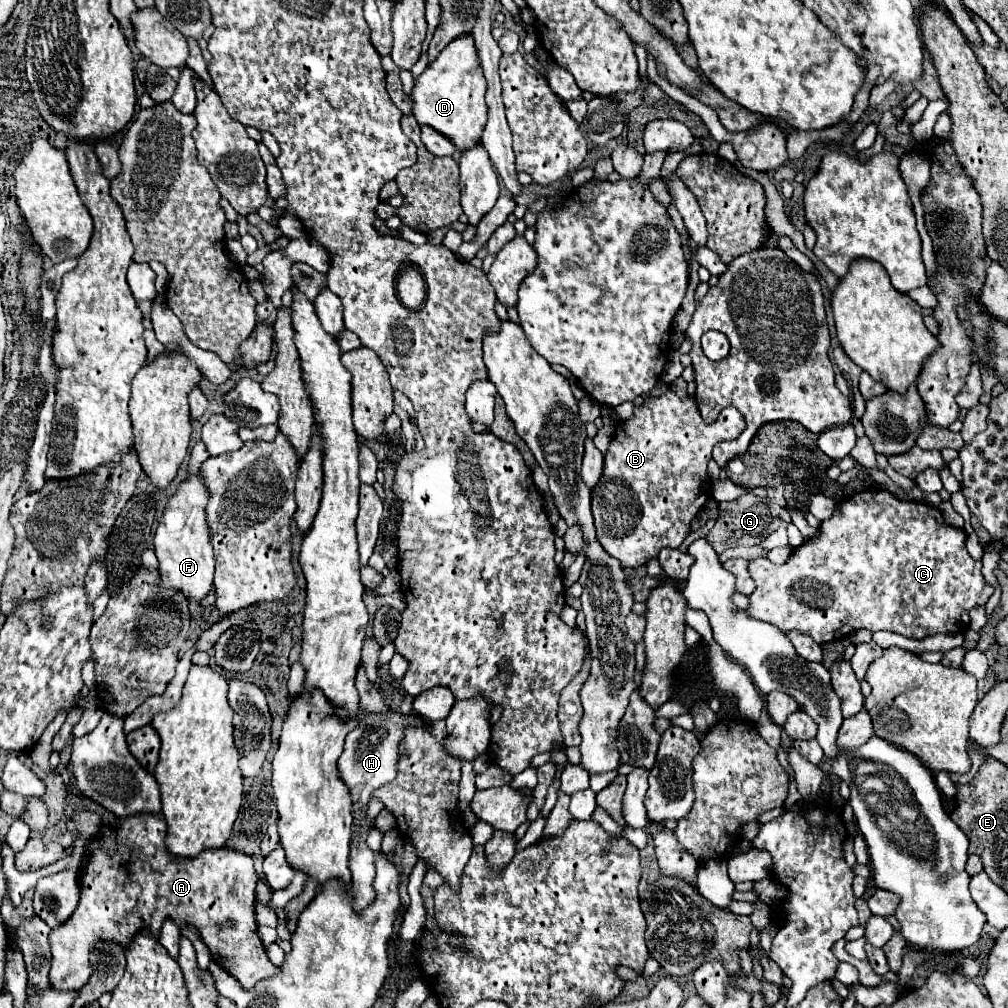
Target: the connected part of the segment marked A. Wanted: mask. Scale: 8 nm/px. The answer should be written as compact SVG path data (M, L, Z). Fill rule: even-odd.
M132 815L130 819L122 819L116 827L116 835L112 839L100 837L102 851L94 851L90 855L90 863L84 867L80 877L82 895L74 915L50 931L50 947L52 947L52 967L50 967L50 987L56 991L72 991L78 985L86 983L90 977L90 951L94 949L98 939L114 939L122 947L130 941L130 935L140 929L150 929L154 937L160 935L160 927L166 917L172 917L176 925L190 923L200 929L204 943L212 953L212 961L222 969L232 973L244 989L252 989L258 981L270 979L280 967L272 965L264 943L258 937L258 925L254 919L256 907L256 883L258 873L254 869L254 861L248 853L236 851L232 847L206 849L194 859L174 857L166 847L166 821L162 815Z

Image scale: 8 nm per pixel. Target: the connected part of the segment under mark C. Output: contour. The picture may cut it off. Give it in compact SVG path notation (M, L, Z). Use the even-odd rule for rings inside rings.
M872 487L840 501L834 515L822 521L820 535L796 547L784 565L774 565L766 557L752 559L748 571L756 589L748 597L750 607L746 613L776 625L782 633L802 631L820 645L858 629L872 633L884 629L914 639L936 633L964 633L970 623L970 609L984 605L994 593L994 587L982 577L982 563L968 555L964 543L966 533L948 525L938 507L898 499L888 491Z

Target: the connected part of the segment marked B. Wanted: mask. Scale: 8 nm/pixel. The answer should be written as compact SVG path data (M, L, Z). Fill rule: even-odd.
M672 389L660 397L646 399L640 407L634 409L634 415L628 421L620 421L604 455L604 475L598 487L592 491L594 525L604 551L618 559L624 569L628 569L646 565L646 561L656 557L662 547L679 548L688 535L690 521L712 497L710 479L706 473L708 461L712 459L712 447L718 441L736 439L742 433L742 427L742 413L734 407L726 407L714 425L706 425L700 417L696 401L680 399Z

